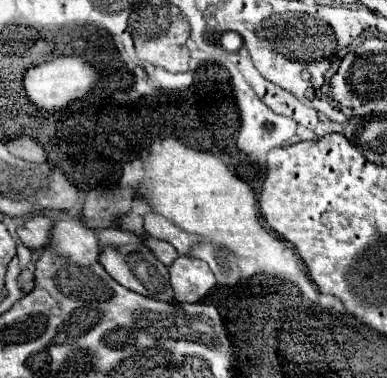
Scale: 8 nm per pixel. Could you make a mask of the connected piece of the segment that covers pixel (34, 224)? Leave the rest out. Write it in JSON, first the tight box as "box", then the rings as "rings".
{"box":[18,215,52,249],"rings":[[[34,215],[30,217],[22,227],[18,227],[18,237],[28,249],[40,249],[48,243],[52,229],[52,219],[46,215]]]}

